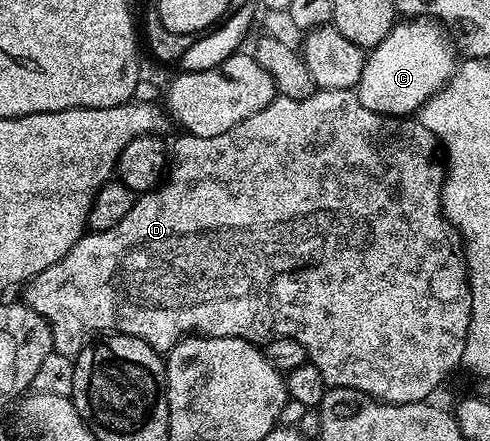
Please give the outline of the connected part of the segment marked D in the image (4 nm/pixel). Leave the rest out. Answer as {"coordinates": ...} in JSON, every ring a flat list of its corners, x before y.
{"coordinates":[[316,90,314,95,304,99,290,99,284,95,279,95,261,113,253,113,253,117,245,117,241,125,233,125,225,133,217,133,217,137,197,137,186,133,180,134,180,139,175,144,171,143,169,147,169,170,165,175,165,182,155,188,154,191,147,191,136,198,133,209,113,229,104,231,93,231,85,233,65,253,57,265,49,265,41,274,35,276,22,288,22,302,43,318,51,330,51,345,56,352,59,351,68,357,74,357,83,350,89,337,98,336,100,333,114,333,116,335,132,335,141,341,145,341,153,350,160,353,166,353,179,342,180,339,189,335,208,335,209,337,233,337,234,339,249,339,252,341,266,341,273,338,296,339,305,345,308,360,319,370,324,384,328,388,348,387,357,389,361,393,371,395,380,403,421,403,432,398,431,394,438,389,443,383,443,378,450,373,456,366,462,364,463,354,465,353,465,337,469,333,469,321,471,320,471,286,467,280,467,261,463,258,461,250,461,240,459,232,448,223,447,218,443,215,443,202,441,193,443,192,443,181,445,178,445,167,441,162,440,152,437,150,437,140,435,135,425,125,411,117,392,117,390,115,378,115,365,105,361,105,358,94,354,90,349,91,321,91]]}

